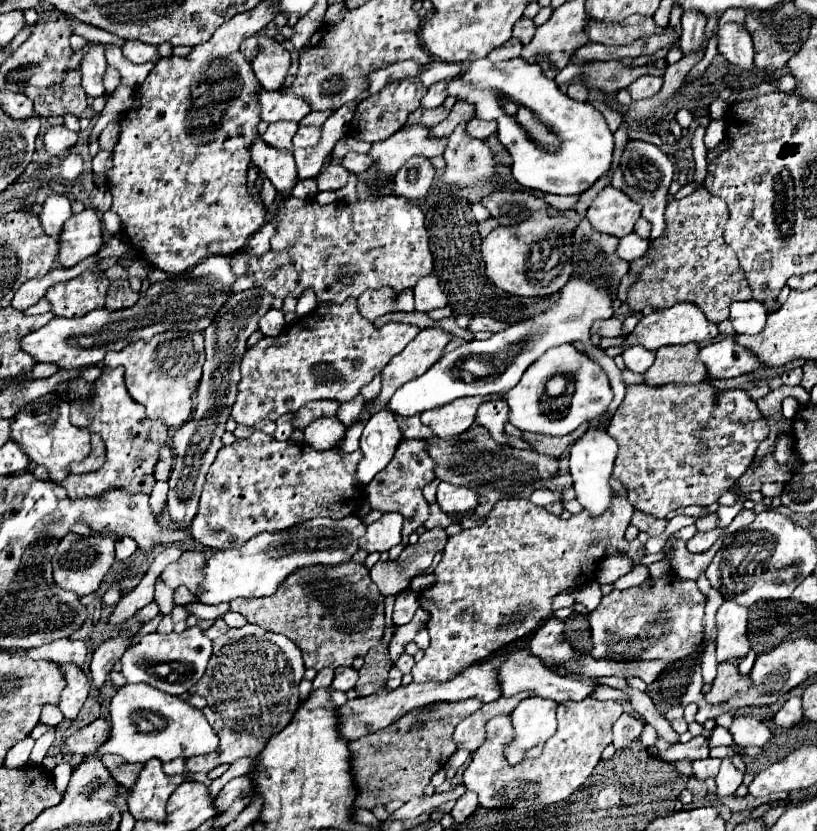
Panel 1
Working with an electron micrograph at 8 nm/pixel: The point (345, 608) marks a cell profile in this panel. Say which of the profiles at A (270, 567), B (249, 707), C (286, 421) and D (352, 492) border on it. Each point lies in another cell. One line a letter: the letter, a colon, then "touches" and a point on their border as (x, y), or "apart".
A: touches (287, 577)
B: touches (285, 636)
C: apart
D: apart

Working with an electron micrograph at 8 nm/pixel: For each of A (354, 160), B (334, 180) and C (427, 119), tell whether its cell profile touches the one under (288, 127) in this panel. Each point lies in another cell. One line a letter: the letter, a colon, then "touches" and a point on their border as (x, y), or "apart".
A: apart
B: apart
C: apart

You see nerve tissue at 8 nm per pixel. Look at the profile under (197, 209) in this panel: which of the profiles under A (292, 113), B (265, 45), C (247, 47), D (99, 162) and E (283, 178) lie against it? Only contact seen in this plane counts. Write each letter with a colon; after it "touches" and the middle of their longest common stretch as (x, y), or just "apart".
A: touches (258, 103)
B: touches (255, 75)
C: touches (241, 43)
D: touches (112, 163)
E: touches (250, 145)

